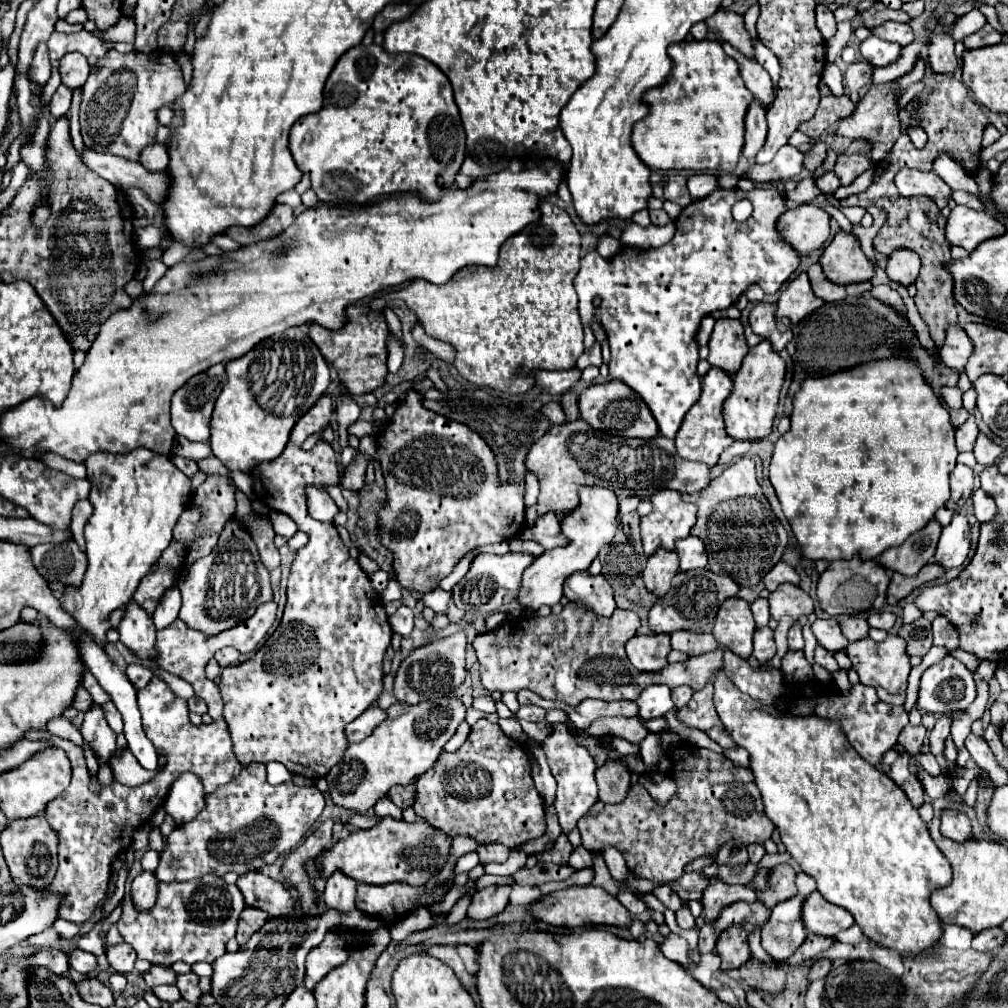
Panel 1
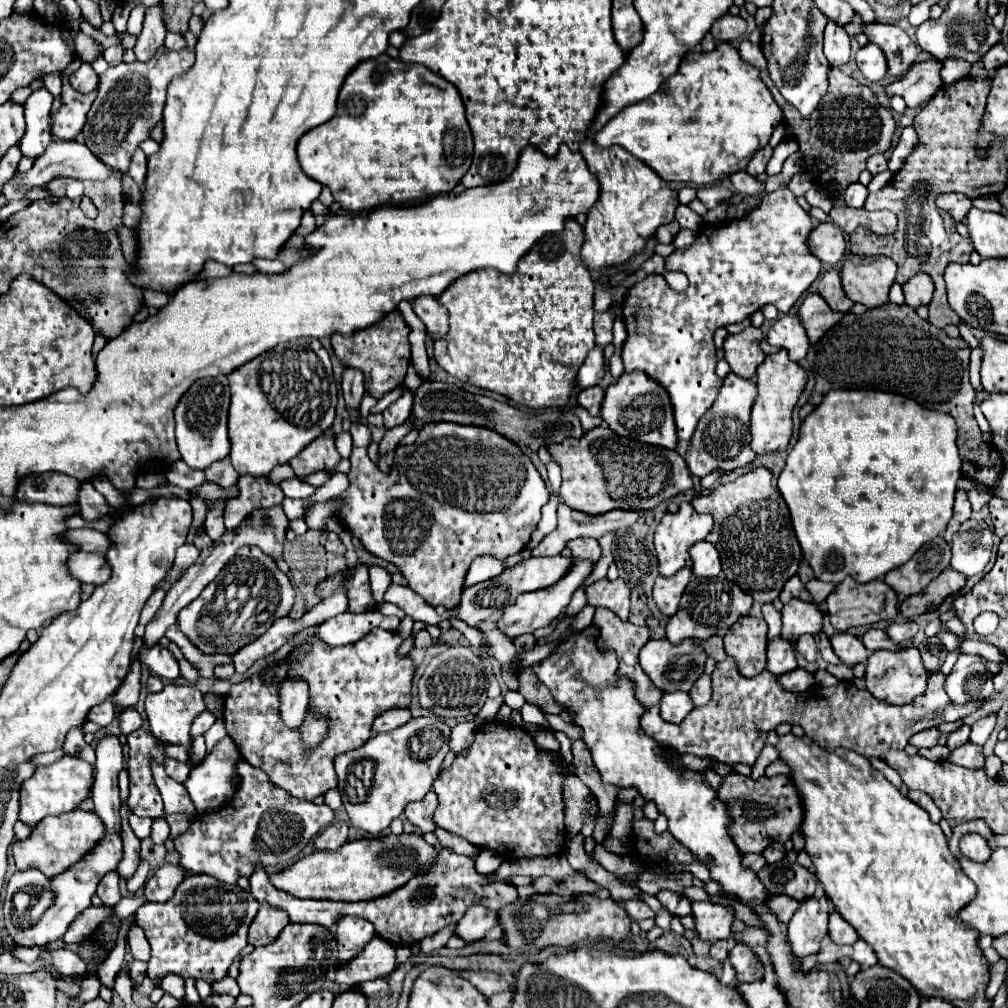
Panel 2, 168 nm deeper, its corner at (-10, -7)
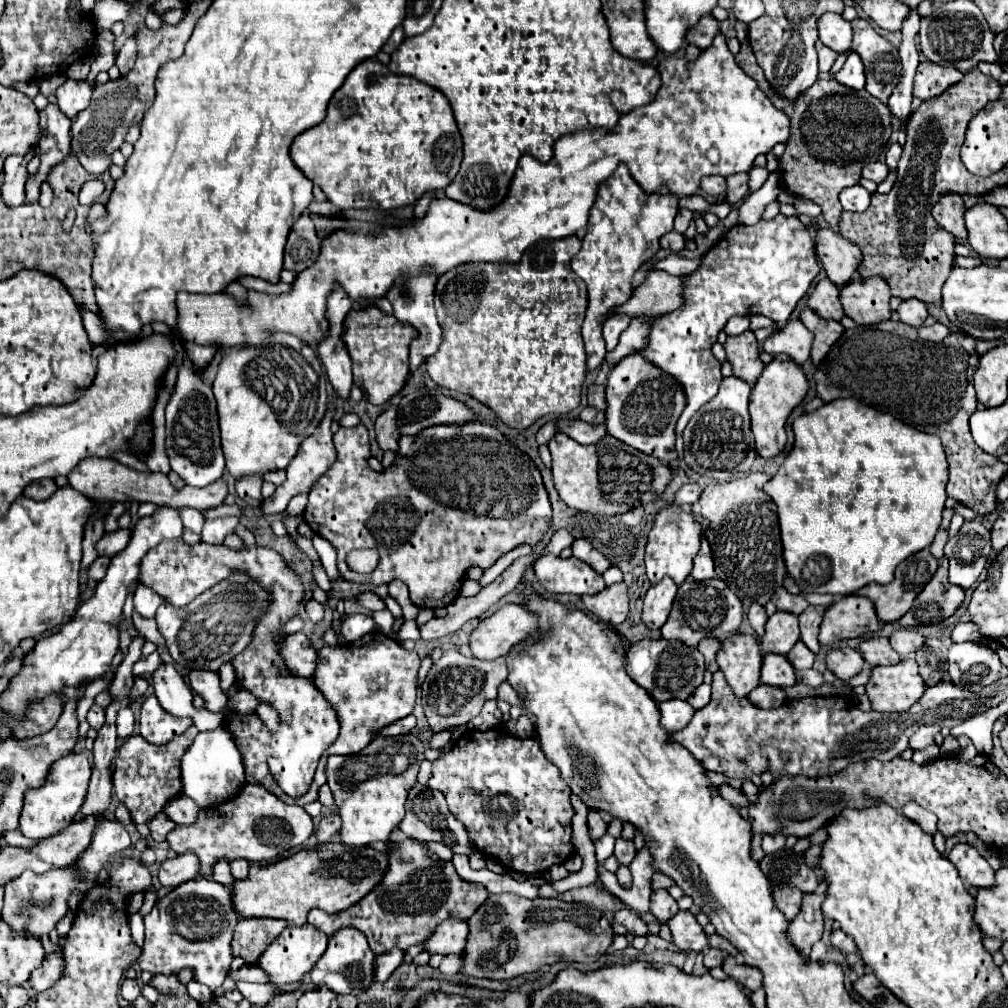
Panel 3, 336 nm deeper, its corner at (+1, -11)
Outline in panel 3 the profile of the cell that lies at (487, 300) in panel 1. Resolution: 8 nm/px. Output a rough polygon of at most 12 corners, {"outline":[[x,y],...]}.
{"outline":[[578,236],[442,274],[430,378],[526,430],[578,408]]}

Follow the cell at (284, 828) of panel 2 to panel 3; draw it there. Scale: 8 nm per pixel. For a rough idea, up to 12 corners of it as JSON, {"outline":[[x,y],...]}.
{"outline":[[246,784],[198,824],[170,850],[192,850],[200,874],[226,858],[272,862],[304,844],[314,822]]}

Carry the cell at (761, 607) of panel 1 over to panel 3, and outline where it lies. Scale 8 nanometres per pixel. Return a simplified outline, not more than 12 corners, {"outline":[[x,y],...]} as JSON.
{"outline":[[752,602],[748,608],[750,626],[762,636],[768,620],[764,606]]}

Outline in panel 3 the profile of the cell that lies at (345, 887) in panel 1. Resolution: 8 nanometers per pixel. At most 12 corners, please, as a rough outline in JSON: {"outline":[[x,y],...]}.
{"outline":[[342,928],[306,982],[358,994],[374,982],[366,936]]}

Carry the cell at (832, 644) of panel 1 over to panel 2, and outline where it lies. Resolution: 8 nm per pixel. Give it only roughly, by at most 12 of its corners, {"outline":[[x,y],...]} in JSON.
{"outline":[[849,632],[831,636],[831,646],[847,666],[865,662],[869,650]]}

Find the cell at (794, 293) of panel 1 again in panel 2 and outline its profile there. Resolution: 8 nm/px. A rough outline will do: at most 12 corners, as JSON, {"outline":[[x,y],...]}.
{"outline":[[817,292],[805,296],[797,314],[815,344],[843,316]]}

